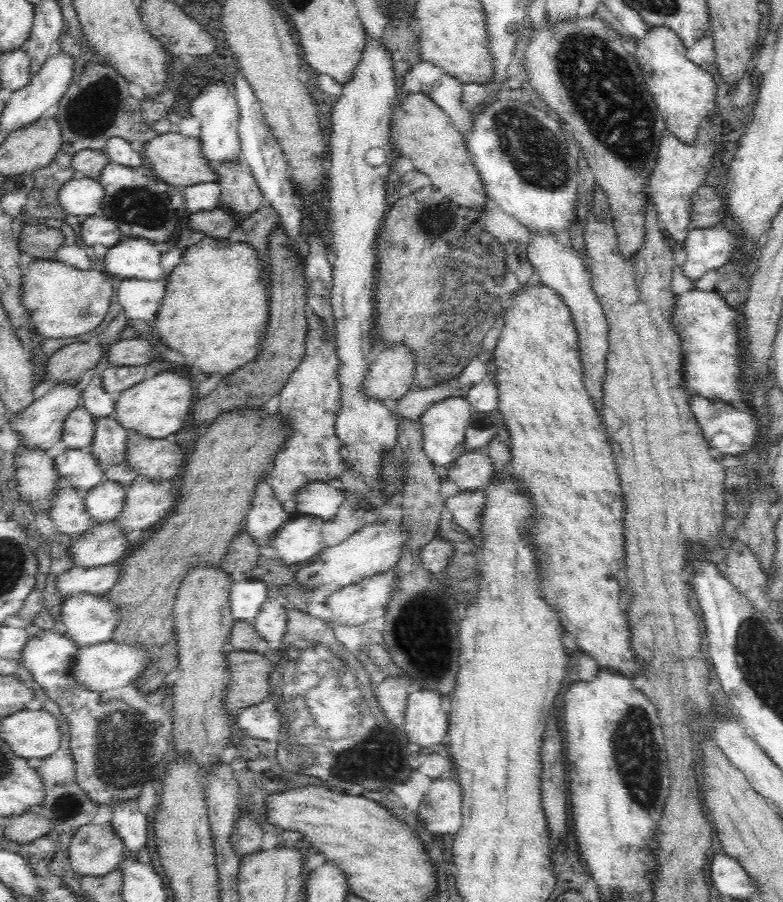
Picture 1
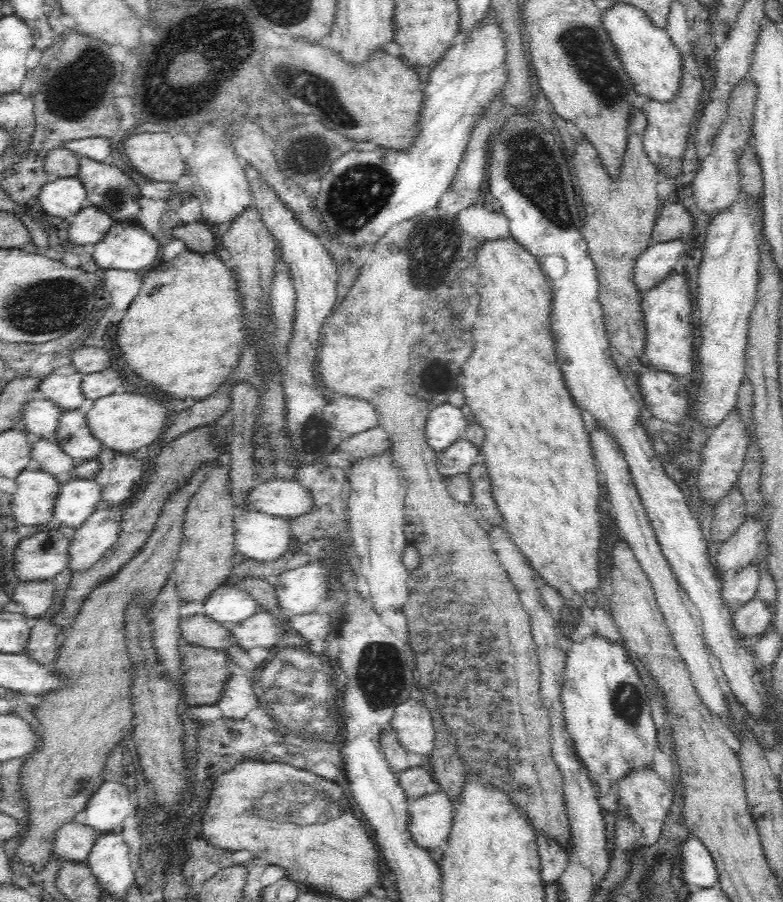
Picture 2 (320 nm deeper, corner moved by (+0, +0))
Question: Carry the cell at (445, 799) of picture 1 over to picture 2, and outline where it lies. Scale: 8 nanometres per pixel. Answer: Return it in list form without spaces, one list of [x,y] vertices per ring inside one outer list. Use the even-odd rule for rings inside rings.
[[[444,791],[412,799],[408,806],[408,830],[418,847],[431,851],[447,842],[455,812]]]

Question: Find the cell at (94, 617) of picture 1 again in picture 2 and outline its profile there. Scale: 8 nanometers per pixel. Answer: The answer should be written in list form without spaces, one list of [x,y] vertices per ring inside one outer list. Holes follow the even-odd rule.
[[[52,619],[38,621],[30,628],[28,642],[22,646],[20,653],[44,667],[52,667],[60,650],[61,639],[56,638],[58,634],[60,631]]]

